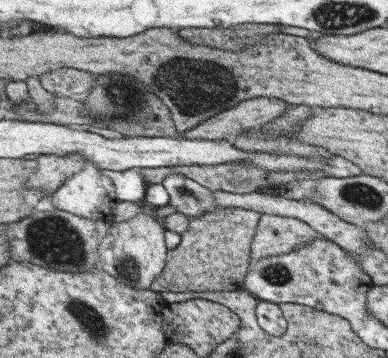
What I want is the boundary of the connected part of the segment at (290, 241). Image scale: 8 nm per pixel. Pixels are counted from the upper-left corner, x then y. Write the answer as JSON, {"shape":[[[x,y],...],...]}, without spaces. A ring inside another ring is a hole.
{"shape":[[[263,214],[255,242],[253,242],[253,260],[261,260],[273,254],[291,254],[301,244],[307,244],[315,232],[299,218]]]}

